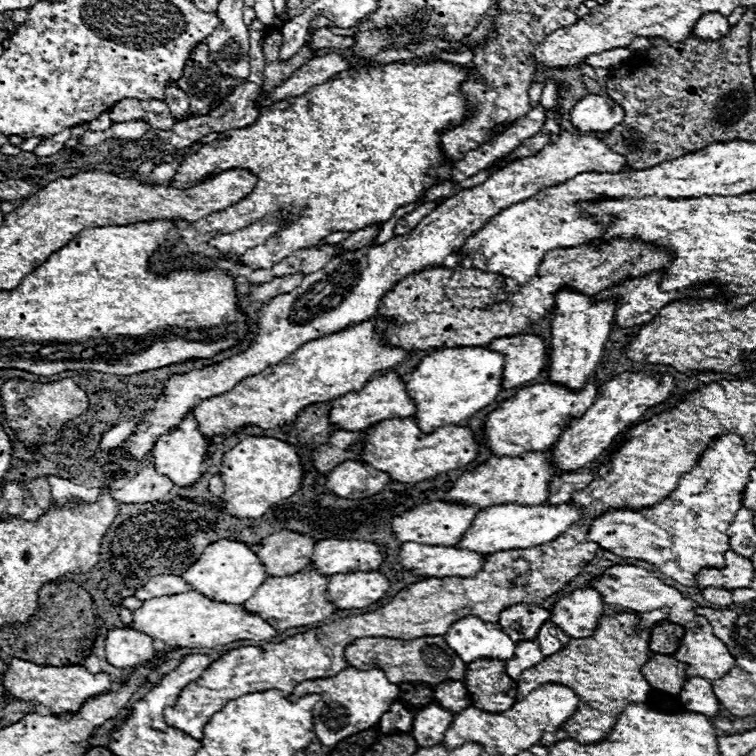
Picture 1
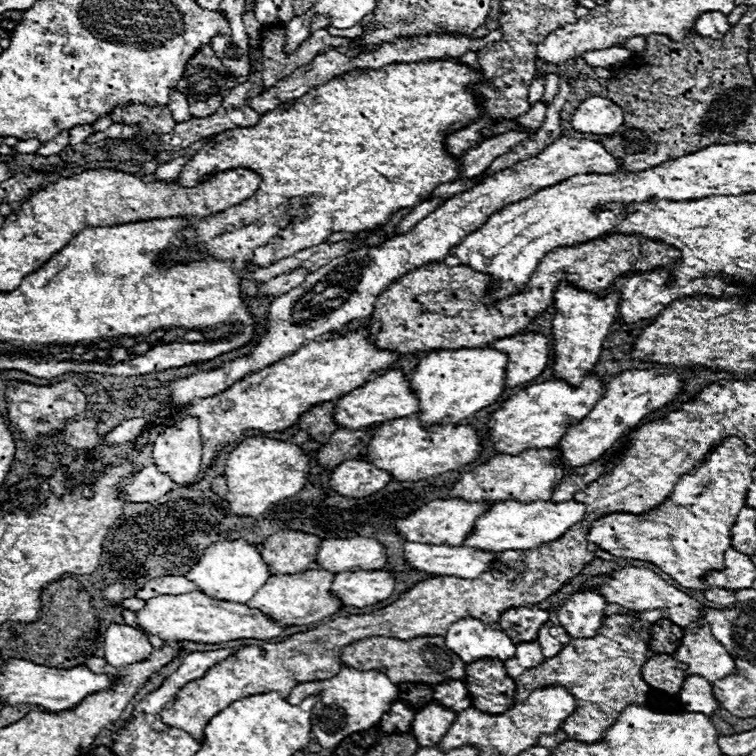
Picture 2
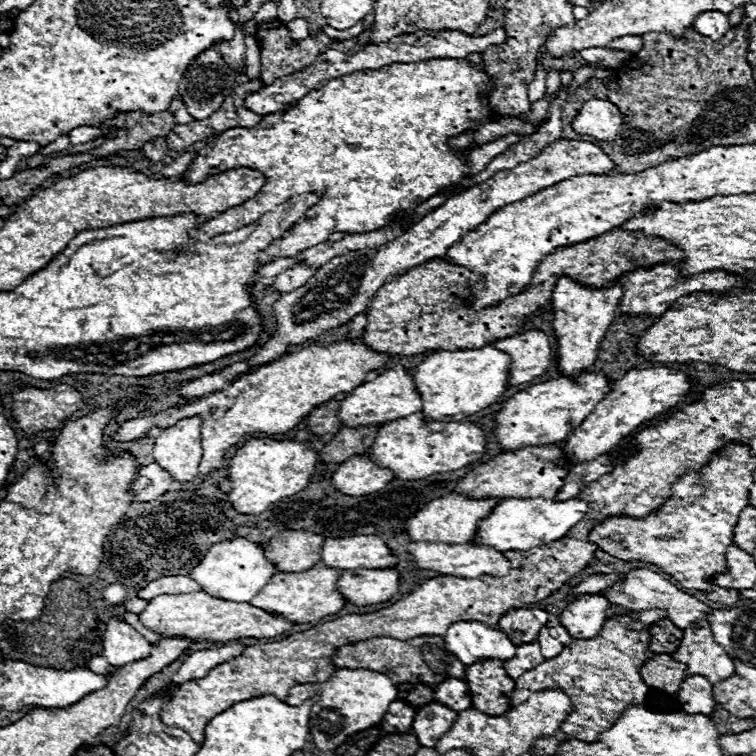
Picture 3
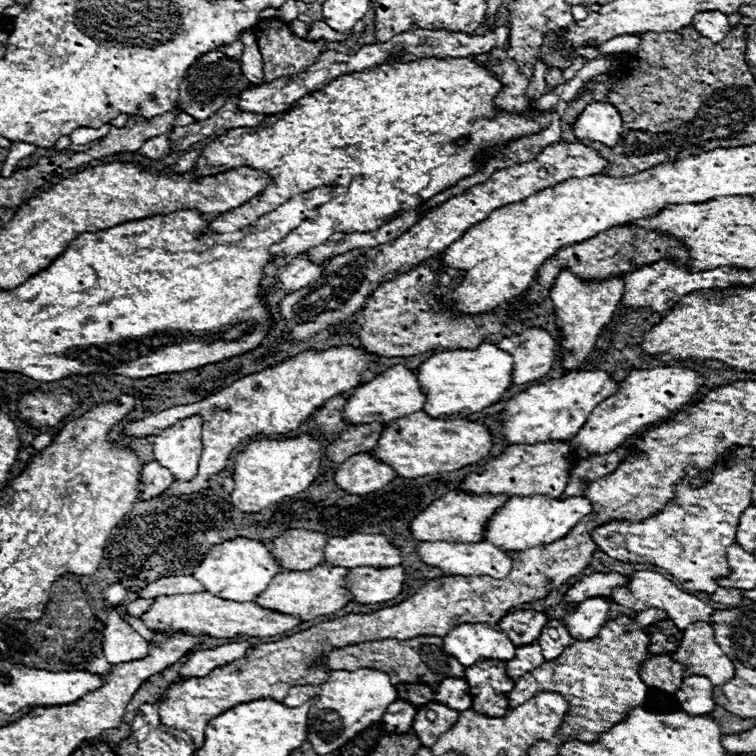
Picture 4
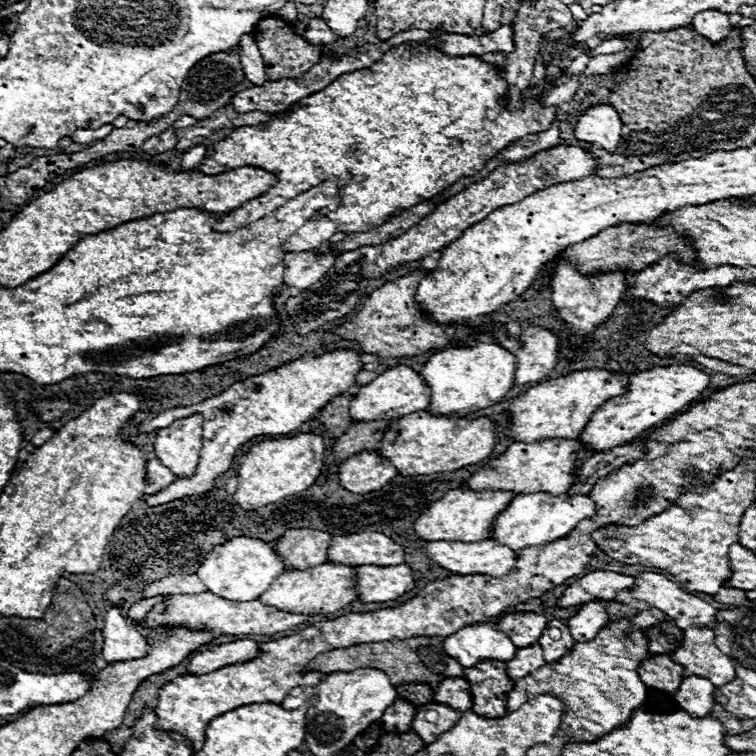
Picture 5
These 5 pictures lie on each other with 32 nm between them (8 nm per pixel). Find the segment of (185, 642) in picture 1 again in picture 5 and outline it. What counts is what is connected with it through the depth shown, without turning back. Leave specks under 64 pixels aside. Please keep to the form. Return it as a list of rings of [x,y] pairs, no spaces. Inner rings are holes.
[[[202,592],[202,594],[176,594],[170,598],[168,606],[154,606],[148,616],[146,622],[150,626],[176,626],[176,624],[188,624],[190,630],[210,630],[216,636],[240,636],[240,634],[256,634],[256,636],[270,636],[270,634],[278,634],[284,630],[292,630],[298,624],[302,624],[304,620],[308,620],[306,616],[300,614],[288,614],[288,612],[280,612],[278,608],[268,608],[264,604],[260,604],[258,600],[250,600],[250,602],[232,602],[232,600],[224,600],[220,596],[214,596],[212,592]]]

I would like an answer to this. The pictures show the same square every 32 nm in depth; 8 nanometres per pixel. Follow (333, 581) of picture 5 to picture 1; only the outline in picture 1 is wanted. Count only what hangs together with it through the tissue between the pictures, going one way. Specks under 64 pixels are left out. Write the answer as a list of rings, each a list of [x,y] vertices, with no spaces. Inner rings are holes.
[[[312,570],[284,576],[284,578],[268,576],[268,580],[264,580],[264,584],[254,592],[254,596],[242,604],[242,608],[262,616],[278,634],[282,634],[288,628],[320,622],[334,612],[332,604],[328,604],[324,598],[326,584],[328,584],[328,576],[316,576],[316,572],[312,572]]]

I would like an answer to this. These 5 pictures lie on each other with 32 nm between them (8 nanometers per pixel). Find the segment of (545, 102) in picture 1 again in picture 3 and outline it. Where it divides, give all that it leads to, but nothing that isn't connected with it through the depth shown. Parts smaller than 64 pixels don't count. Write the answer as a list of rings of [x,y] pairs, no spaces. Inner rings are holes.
[[[548,72],[546,74],[546,96],[554,96],[560,88],[560,74],[558,72]]]

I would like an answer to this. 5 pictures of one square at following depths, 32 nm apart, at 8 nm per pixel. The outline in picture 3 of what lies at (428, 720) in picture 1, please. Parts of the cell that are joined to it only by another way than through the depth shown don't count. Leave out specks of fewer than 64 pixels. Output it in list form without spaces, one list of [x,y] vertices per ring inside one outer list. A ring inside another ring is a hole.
[[[428,704],[416,712],[412,734],[420,740],[420,746],[434,746],[444,732],[450,730],[450,726],[456,722],[458,714],[444,708],[442,704]]]

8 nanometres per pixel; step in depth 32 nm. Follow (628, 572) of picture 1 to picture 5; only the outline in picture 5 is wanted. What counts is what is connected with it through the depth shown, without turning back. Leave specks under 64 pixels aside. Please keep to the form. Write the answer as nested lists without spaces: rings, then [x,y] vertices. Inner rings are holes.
[[[640,572],[638,576],[634,576],[634,586],[628,590],[620,590],[616,592],[616,602],[626,604],[630,608],[636,610],[650,610],[650,608],[658,608],[662,610],[670,620],[674,620],[682,630],[686,630],[688,626],[716,626],[716,608],[712,608],[708,602],[700,600],[698,596],[692,596],[688,592],[684,592],[682,588],[678,588],[678,584],[670,582],[666,576],[662,574],[654,574],[654,572]]]

